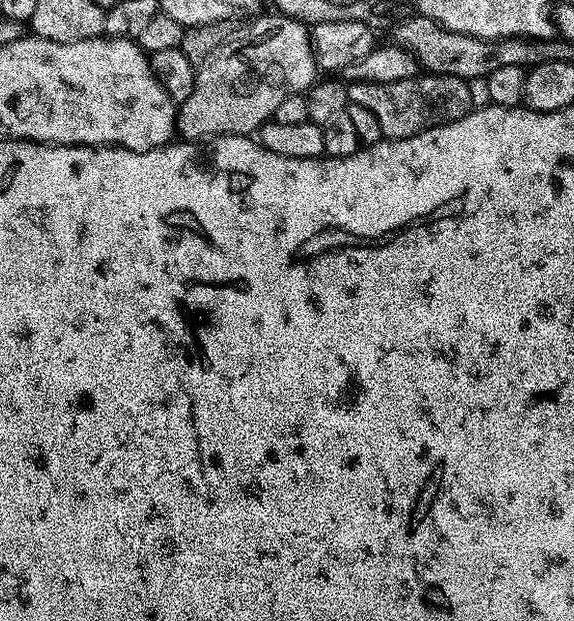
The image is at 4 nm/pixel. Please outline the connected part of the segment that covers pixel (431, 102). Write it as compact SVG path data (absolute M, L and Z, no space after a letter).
M419 74L404 78L404 82L364 82L353 81L349 85L350 103L364 106L380 122L383 137L388 140L403 140L418 136L424 130L435 128L448 122L456 122L472 111L472 94L467 81L455 76Z

